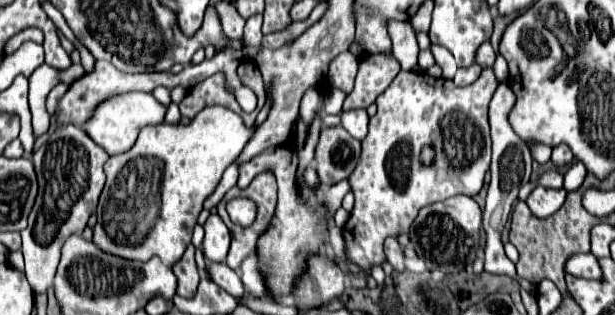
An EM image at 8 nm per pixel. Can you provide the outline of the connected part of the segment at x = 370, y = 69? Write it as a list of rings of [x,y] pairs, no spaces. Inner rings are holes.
[[[390,52],[364,54],[358,64],[358,76],[354,92],[348,94],[344,110],[368,108],[396,78],[400,72],[400,62]]]

